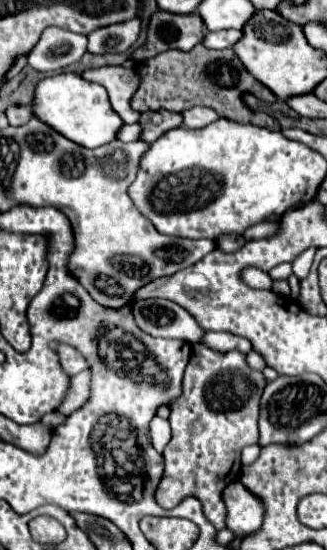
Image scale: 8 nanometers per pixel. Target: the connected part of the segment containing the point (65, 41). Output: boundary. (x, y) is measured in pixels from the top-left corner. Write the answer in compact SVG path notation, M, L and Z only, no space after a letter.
M48 27L42 33L40 41L34 45L34 49L30 51L28 63L38 71L54 71L80 61L84 53L86 53L84 35Z

